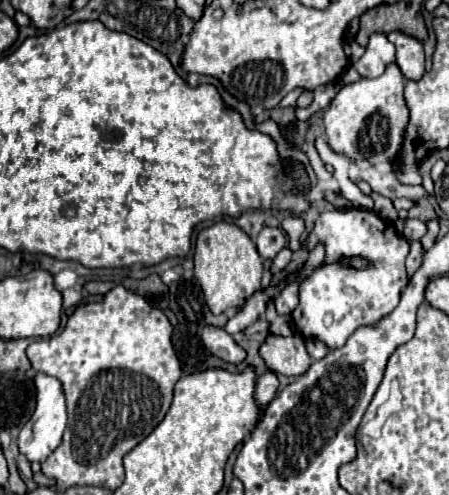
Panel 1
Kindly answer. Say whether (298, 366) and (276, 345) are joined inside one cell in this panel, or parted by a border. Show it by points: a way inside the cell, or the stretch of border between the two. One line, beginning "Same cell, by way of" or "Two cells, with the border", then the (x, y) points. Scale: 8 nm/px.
Same cell, by way of (279, 365)

